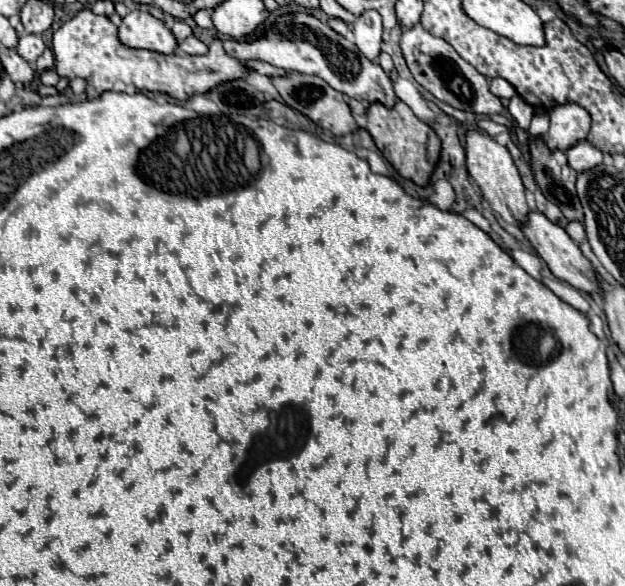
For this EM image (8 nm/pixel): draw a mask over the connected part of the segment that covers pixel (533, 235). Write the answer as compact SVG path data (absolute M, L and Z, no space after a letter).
M535 210L535 212L529 212L527 214L527 220L523 224L519 224L523 236L529 240L529 244L535 248L535 252L545 260L545 264L549 266L549 270L563 282L571 284L573 288L577 290L583 290L583 292L599 292L597 288L597 278L595 278L595 268L593 264L581 254L581 250L577 248L577 244L569 238L569 234L557 226L555 222L551 222L543 212Z

